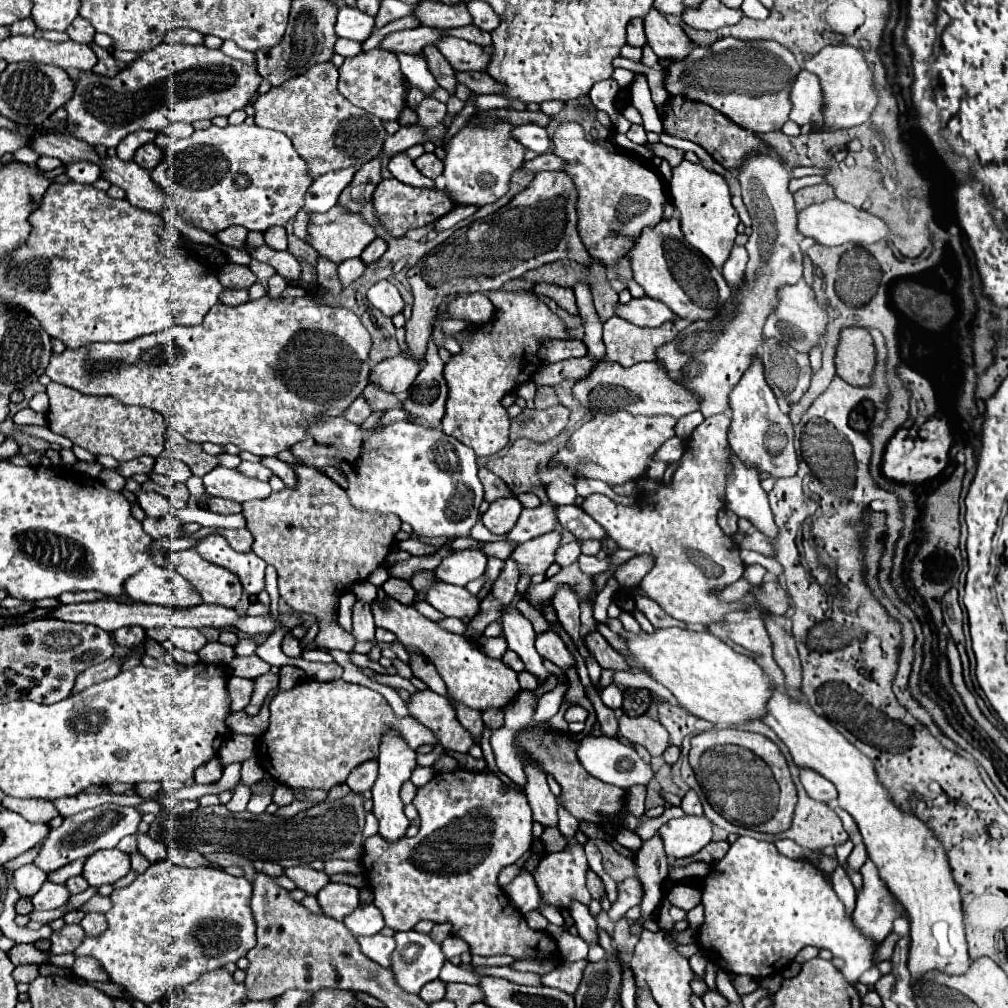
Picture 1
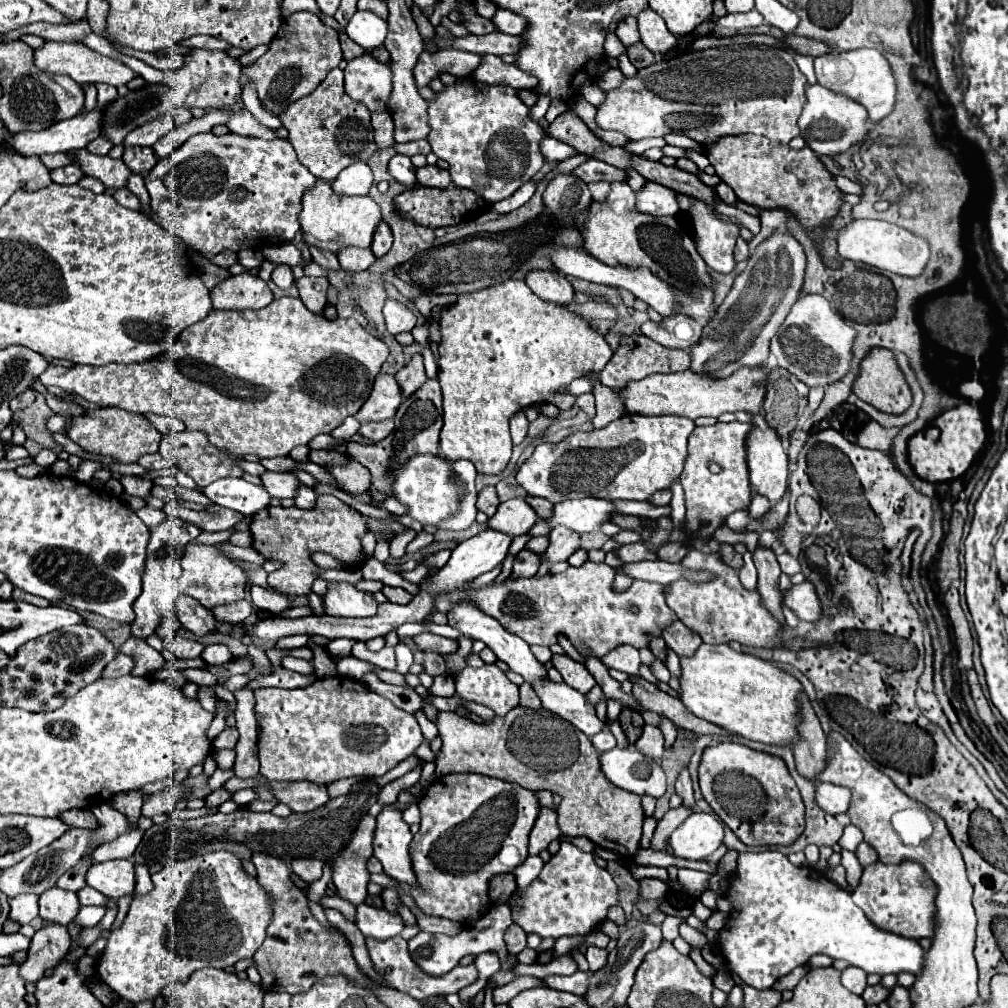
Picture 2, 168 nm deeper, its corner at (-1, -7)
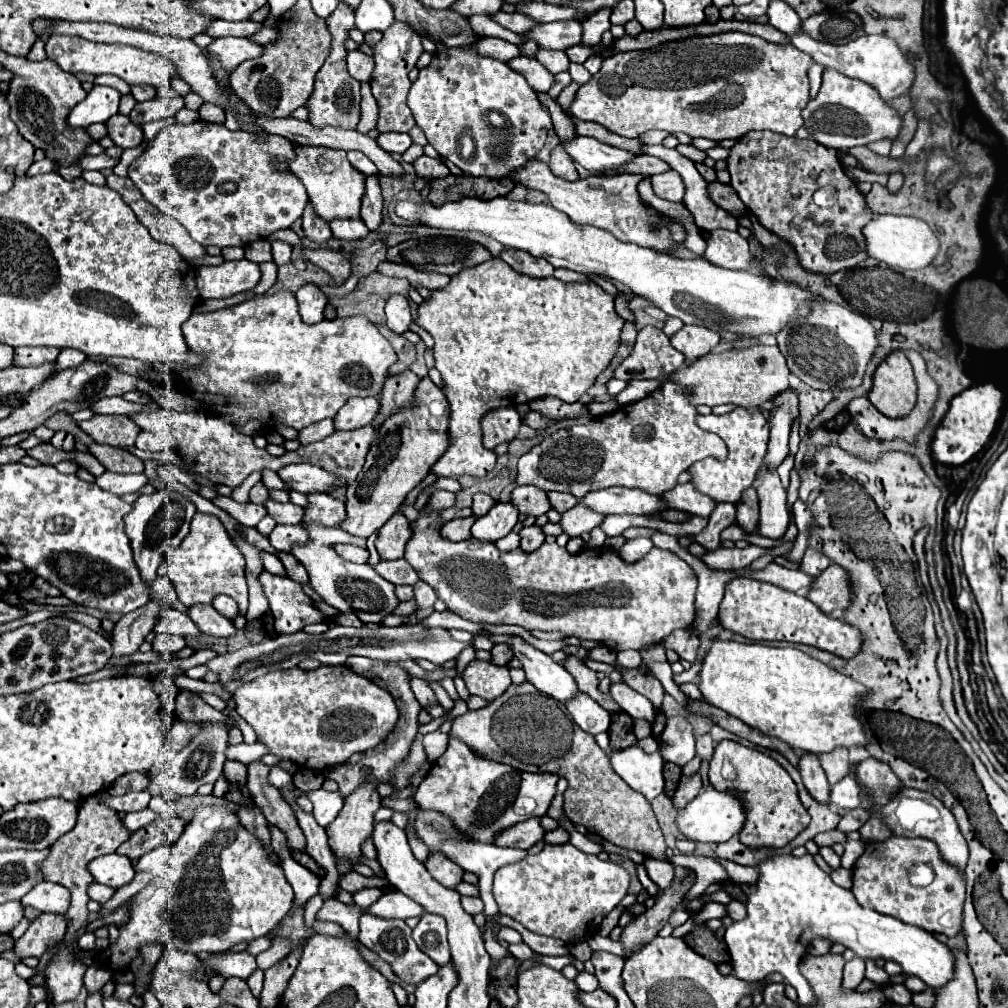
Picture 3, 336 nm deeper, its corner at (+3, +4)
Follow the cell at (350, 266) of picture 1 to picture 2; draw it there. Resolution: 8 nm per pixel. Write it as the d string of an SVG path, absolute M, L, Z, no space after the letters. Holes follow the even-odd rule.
M344 249L344 253L338 253L338 261L346 273L360 273L366 271L376 257L370 249Z

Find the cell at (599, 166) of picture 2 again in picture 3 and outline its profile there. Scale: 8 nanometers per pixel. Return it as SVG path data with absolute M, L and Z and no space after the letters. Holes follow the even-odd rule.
M642 154L640 158L636 158L636 162L628 162L628 166L624 166L624 170L618 170L618 172L642 172L642 174L654 176L654 174L662 174L668 170L670 166L664 160Z

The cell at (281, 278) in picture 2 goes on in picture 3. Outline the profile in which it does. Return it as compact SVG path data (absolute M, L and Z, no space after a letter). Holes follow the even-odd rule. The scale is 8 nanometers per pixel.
M274 240L272 242L272 256L274 256L274 262L278 266L282 264L288 264L290 262L290 254L292 254L292 246L282 242L282 240Z

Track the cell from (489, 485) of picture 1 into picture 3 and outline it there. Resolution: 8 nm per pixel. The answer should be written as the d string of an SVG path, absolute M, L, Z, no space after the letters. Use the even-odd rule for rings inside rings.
M476 494L476 496L474 496L474 504L472 504L472 514L474 514L474 518L484 516L484 514L492 508L492 504L494 504L494 500L492 500L488 494Z

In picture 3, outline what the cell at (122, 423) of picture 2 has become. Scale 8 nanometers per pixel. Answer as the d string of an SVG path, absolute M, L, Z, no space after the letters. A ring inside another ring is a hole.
M96 414L92 420L78 424L84 432L88 432L94 442L118 446L118 448L130 448L136 442L136 436L140 434L140 428L126 416L116 414Z

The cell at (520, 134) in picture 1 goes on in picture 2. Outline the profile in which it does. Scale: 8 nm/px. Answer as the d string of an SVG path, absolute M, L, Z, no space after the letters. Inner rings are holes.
M544 137L544 139L540 141L540 153L542 153L548 161L564 161L564 159L576 155L578 151L572 149L570 145L566 145L566 143L556 141L554 137Z

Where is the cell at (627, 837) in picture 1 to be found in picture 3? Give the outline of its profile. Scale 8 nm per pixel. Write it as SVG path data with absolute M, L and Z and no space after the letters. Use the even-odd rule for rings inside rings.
M718 860L718 862L726 868L726 872L734 878L734 882L736 882L736 884L740 884L740 882L754 884L754 882L758 882L758 870L756 870L756 868L740 866L740 864L730 862L730 860Z

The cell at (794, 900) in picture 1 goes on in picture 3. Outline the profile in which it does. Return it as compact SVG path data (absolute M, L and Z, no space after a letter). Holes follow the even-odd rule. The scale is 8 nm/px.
M810 854L800 856L800 858L796 858L796 856L768 858L766 862L762 862L758 866L758 870L760 870L760 880L756 884L756 892L752 896L748 896L748 902L746 902L748 916L742 922L732 922L724 934L724 940L726 940L730 956L732 956L732 966L734 966L736 978L752 984L752 982L764 980L772 972L780 972L786 978L786 982L796 988L800 1006L814 1006L816 994L812 992L810 984L804 982L804 976L798 970L798 964L814 938L828 938L832 942L840 942L846 948L854 950L860 958L872 958L872 960L884 958L884 960L898 962L906 974L922 978L934 990L942 988L944 984L948 984L954 978L956 958L946 944L938 942L934 938L934 934L928 934L922 928L916 928L916 926L904 924L892 916L884 916L874 910L862 908L856 902L854 894L846 888L836 886L832 882L830 874L820 870Z

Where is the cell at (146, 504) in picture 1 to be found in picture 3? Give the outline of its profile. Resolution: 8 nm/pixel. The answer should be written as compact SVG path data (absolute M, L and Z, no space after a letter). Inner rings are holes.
M92 442L88 446L88 452L108 470L116 474L138 474L144 472L144 464L140 458L136 458L132 452L116 446L106 446L106 444L96 444Z

